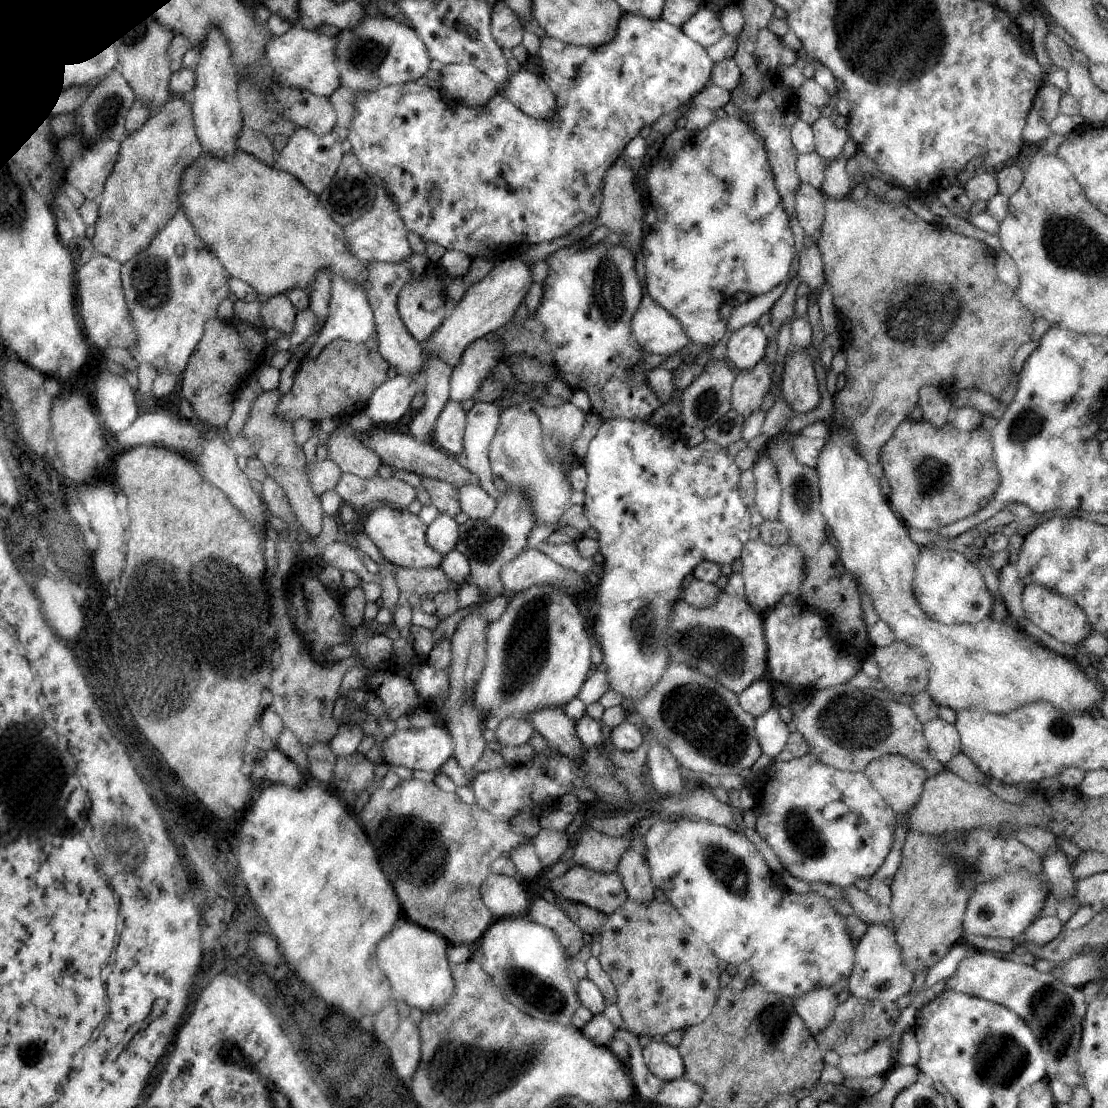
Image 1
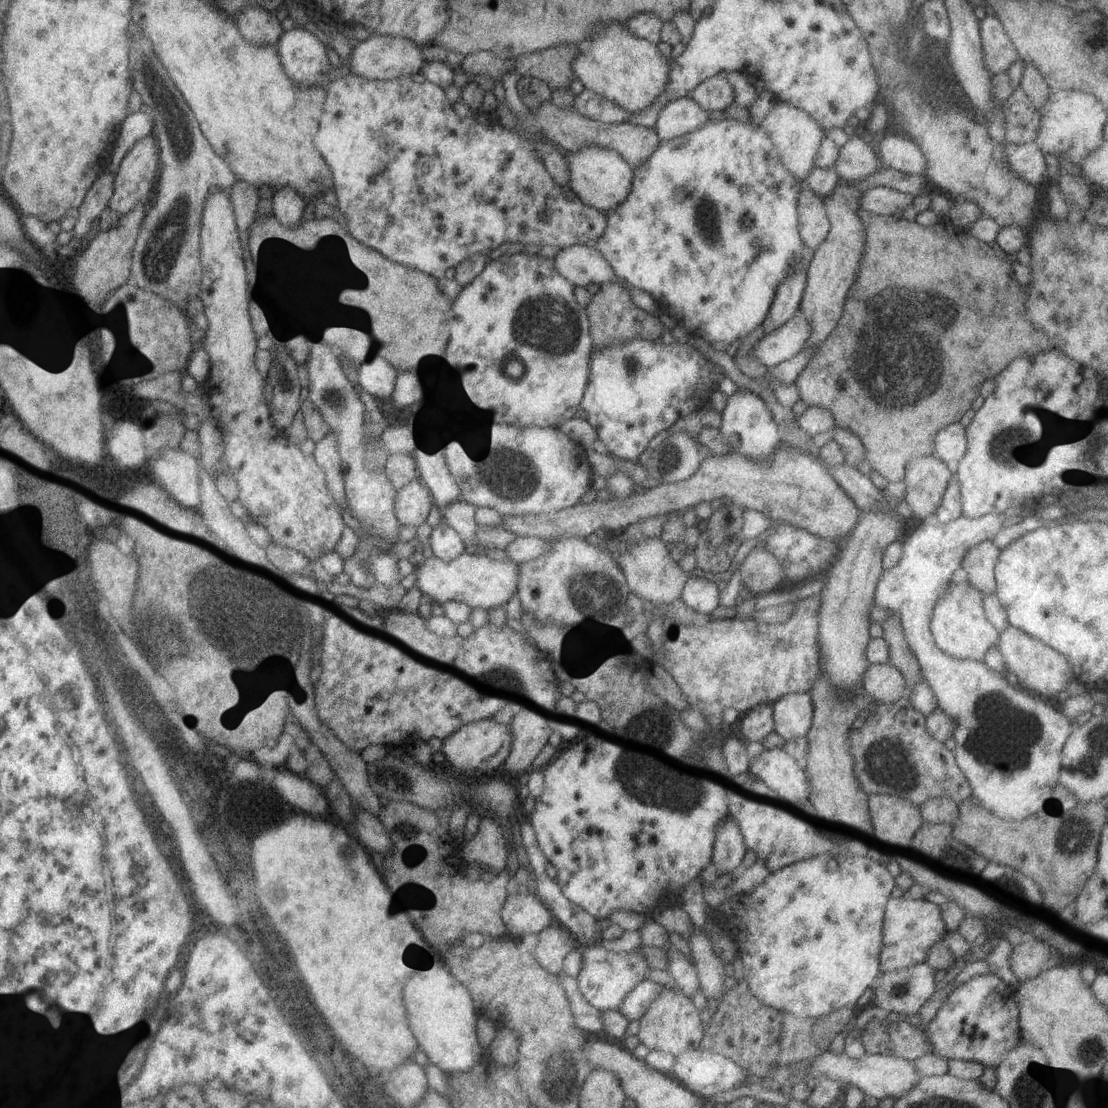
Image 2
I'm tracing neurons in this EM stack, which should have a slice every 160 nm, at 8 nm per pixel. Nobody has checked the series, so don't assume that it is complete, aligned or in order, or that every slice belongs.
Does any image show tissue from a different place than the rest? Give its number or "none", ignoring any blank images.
none

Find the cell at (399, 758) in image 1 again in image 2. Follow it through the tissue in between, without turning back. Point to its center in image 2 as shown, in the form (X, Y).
(482, 747)

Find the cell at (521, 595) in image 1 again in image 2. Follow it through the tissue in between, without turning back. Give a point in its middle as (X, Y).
(399, 665)

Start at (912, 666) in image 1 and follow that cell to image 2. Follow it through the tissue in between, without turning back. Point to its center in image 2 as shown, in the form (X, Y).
(883, 684)

